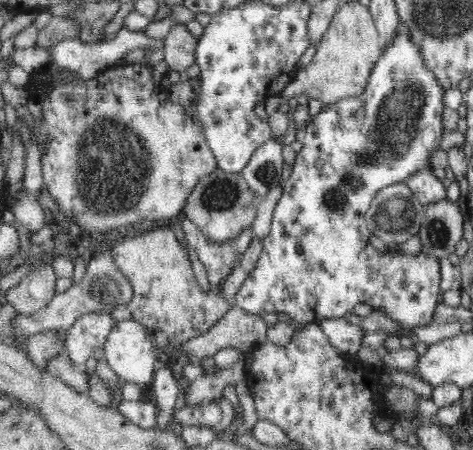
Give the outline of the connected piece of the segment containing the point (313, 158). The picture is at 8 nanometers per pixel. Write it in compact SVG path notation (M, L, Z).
M400 23L396 27L395 38L384 48L383 53L376 60L375 66L371 68L371 74L368 75L367 86L363 88L363 92L357 97L341 99L340 102L327 104L327 110L313 116L313 122L309 121L307 124L305 140L300 140L303 148L301 148L301 152L296 154L297 160L293 164L291 176L284 182L282 195L272 213L269 235L262 241L262 254L257 260L257 266L251 270L251 274L247 276L247 280L241 284L239 292L234 296L235 306L241 307L249 313L262 316L274 312L279 315L279 318L301 326L319 325L322 320L330 318L346 318L347 315L353 313L353 308L361 302L363 304L366 302L371 308L384 312L385 316L390 316L391 320L398 322L400 326L406 326L406 328L419 328L419 326L433 322L433 312L435 312L438 303L441 302L440 261L435 256L427 256L423 253L413 256L413 254L400 254L399 252L393 254L391 251L387 253L377 252L370 244L366 212L378 190L399 182L405 183L413 174L429 168L429 154L431 154L431 150L440 146L441 134L444 132L444 128L441 126L441 114L445 108L445 104L443 104L444 92L445 90L438 83L438 79L435 78L434 71L430 70L430 67L423 62L420 46L414 42L408 30Z

